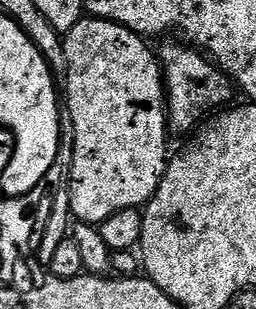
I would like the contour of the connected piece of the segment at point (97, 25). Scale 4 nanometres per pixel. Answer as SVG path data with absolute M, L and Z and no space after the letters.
M85 17L66 32L63 41L68 70L66 115L72 118L72 165L66 183L70 212L81 223L99 225L122 209L147 205L168 167L170 132L164 72L157 52L148 48L149 40L114 21Z

